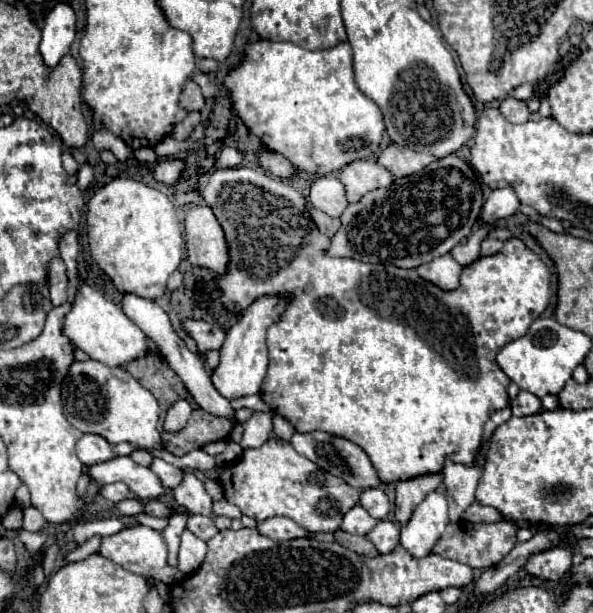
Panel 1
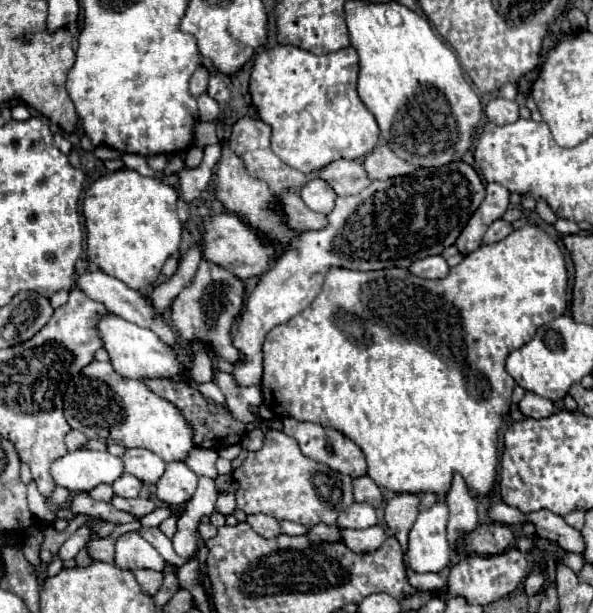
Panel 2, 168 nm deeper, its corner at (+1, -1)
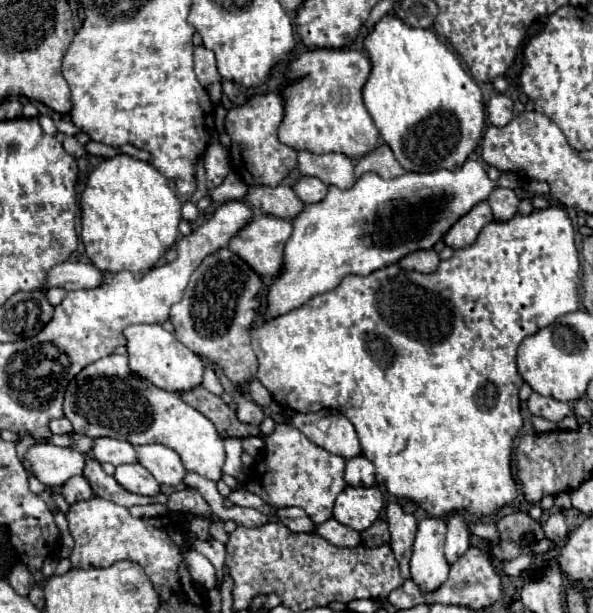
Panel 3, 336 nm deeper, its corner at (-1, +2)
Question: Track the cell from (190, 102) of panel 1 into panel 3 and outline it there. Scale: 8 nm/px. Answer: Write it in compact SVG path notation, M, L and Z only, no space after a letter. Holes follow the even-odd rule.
M204 45L194 47L194 71L196 71L196 77L202 87L208 87L208 85L220 81L220 75L216 71L214 53L210 49L206 49Z

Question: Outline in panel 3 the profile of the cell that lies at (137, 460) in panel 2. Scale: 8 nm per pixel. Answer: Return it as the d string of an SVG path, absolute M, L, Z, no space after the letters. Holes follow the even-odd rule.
M110 437L94 439L94 445L88 451L88 457L96 459L98 463L112 463L112 465L124 465L124 463L138 461L136 451L128 441L118 441Z

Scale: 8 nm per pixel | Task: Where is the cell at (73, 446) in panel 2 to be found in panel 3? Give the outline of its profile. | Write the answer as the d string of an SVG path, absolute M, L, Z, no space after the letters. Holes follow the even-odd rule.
M60 417L60 419L52 419L48 423L50 431L52 433L58 433L58 435L64 435L64 433L70 433L72 431L72 423L66 419L66 417Z

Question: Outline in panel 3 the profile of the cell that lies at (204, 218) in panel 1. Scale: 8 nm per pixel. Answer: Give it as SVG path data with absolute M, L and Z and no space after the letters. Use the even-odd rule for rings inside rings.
M258 215L230 239L228 249L242 257L258 275L278 277L284 265L284 245L290 233L290 221Z

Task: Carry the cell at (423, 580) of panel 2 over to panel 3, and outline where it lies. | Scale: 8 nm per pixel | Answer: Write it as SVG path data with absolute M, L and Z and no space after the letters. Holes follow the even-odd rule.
M390 503L386 509L388 517L388 531L390 531L390 547L396 555L396 561L400 563L402 577L410 577L410 555L412 555L412 543L416 535L416 519L414 515L408 515L402 511L398 503Z

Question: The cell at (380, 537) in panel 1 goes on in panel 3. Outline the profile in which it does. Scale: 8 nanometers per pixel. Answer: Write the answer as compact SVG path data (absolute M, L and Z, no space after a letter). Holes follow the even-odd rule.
M328 519L324 523L318 523L314 529L316 535L324 537L328 543L338 545L338 547L356 547L360 545L360 533L338 523L336 519Z

